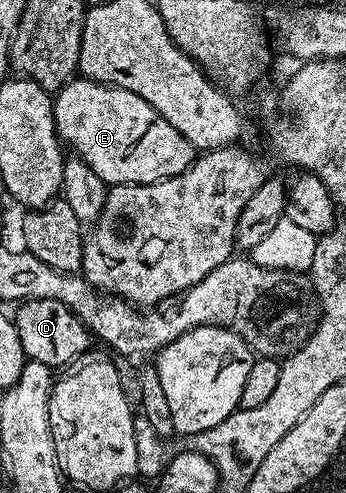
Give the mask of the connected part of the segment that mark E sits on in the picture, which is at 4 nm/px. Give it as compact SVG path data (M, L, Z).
M72 79L54 94L53 100L55 103L55 130L59 133L60 142L62 142L74 156L80 157L85 163L89 163L89 167L93 167L93 171L97 171L97 175L109 187L112 185L148 185L149 183L164 181L170 177L181 175L196 159L197 150L189 143L189 139L185 139L185 135L181 135L181 131L177 131L177 127L169 124L153 106L145 103L145 99L133 95L133 91L118 89L115 85L103 85L100 81Z

